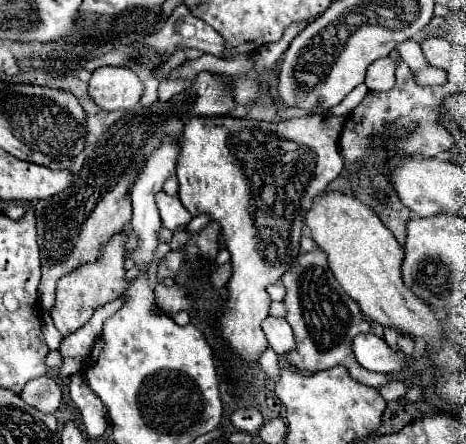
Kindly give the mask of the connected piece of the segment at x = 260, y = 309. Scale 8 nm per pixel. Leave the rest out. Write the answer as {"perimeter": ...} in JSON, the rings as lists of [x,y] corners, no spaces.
{"perimeter":[[[331,112],[283,122],[261,122],[233,116],[197,116],[191,118],[189,124],[183,128],[181,156],[177,164],[179,200],[193,216],[207,212],[223,228],[225,248],[231,252],[233,276],[227,284],[229,300],[225,302],[225,310],[217,312],[219,330],[227,346],[245,360],[257,360],[267,346],[261,322],[269,314],[271,298],[265,288],[279,282],[281,274],[287,272],[287,268],[299,254],[299,238],[303,230],[305,210],[311,206],[311,200],[319,196],[331,180],[339,176],[343,168],[343,160],[341,154],[337,156],[335,144],[335,138],[339,138],[341,134],[343,122],[343,116],[335,116]]]}

